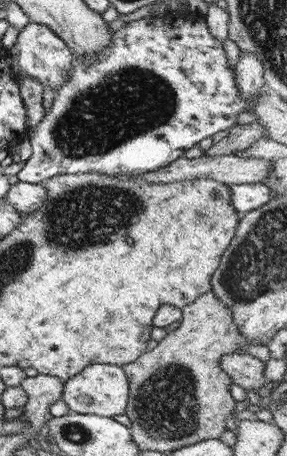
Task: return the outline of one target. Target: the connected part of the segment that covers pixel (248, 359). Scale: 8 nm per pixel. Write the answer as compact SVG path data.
M247 353L225 354L219 362L221 369L227 372L233 383L241 388L257 390L263 386L269 386L269 380L265 378L265 361Z

